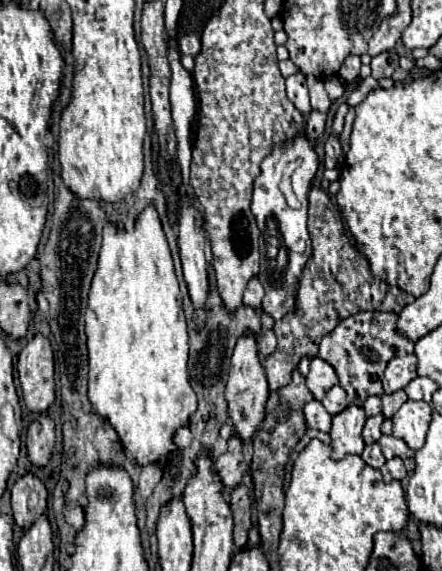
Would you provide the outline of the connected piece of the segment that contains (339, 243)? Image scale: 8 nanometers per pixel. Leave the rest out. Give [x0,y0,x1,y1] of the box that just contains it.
[261,187,415,391]

